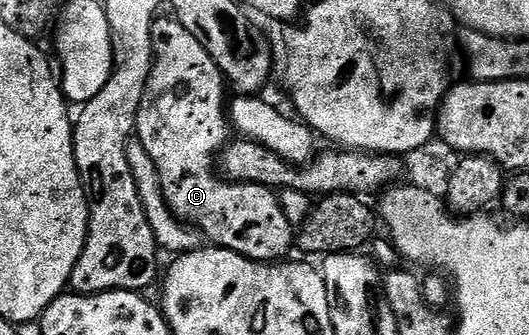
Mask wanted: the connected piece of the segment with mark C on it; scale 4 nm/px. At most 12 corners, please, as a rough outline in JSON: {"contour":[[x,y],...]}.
{"contour":[[173,16],[152,27],[136,140],[167,207],[217,248],[274,263],[278,193],[216,172],[222,72]]}

